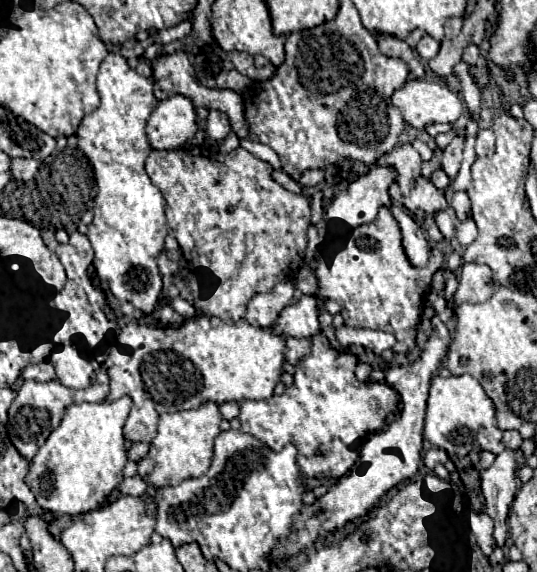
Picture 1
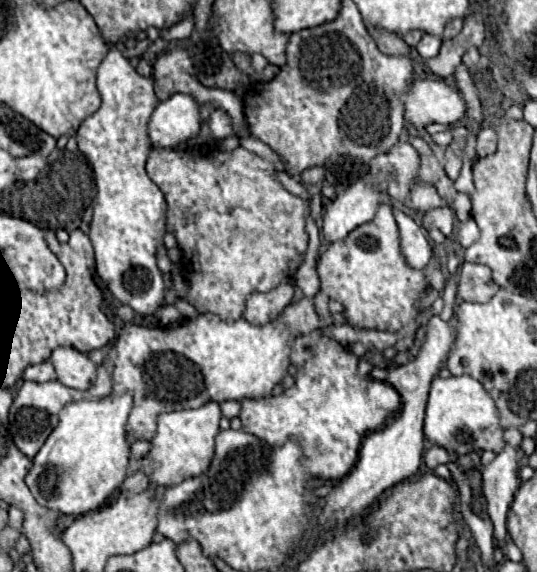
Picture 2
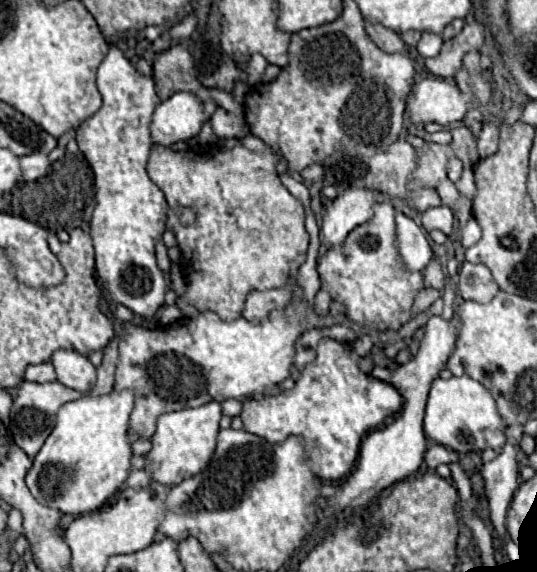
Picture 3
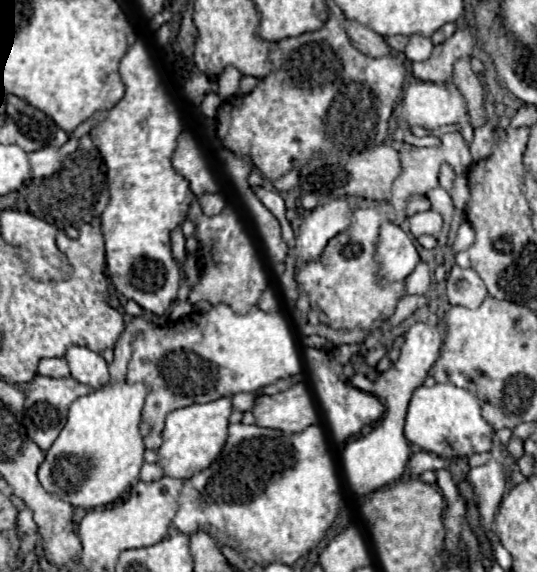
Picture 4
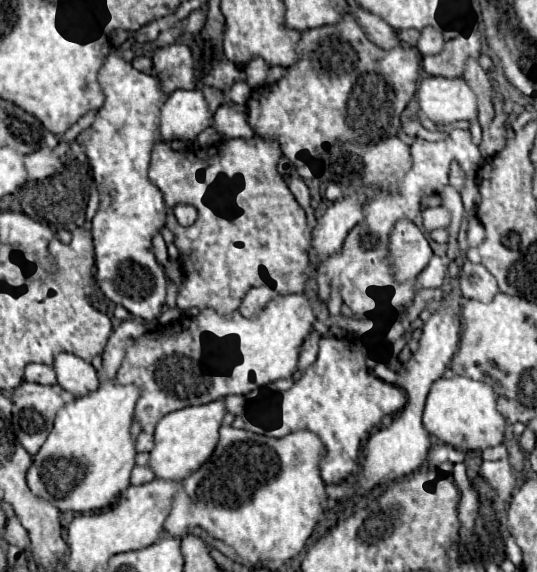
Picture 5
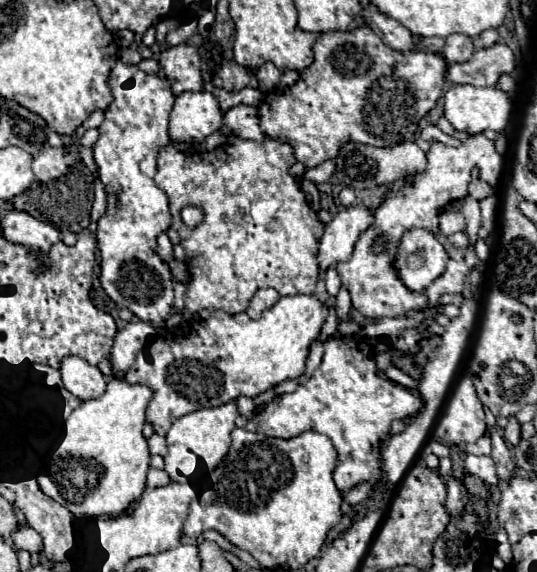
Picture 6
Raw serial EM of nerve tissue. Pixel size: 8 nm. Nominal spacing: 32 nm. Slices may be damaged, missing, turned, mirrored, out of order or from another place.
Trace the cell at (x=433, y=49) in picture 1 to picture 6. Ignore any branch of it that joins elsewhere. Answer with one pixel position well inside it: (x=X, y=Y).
(x=458, y=49)

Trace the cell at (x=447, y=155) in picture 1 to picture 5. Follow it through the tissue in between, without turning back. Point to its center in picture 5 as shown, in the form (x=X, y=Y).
(x=458, y=179)

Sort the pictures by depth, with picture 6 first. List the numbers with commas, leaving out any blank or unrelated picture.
6, 5, 4, 3, 2, 1

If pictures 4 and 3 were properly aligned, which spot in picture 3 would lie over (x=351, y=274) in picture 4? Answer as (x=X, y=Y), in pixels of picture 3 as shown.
(x=370, y=266)

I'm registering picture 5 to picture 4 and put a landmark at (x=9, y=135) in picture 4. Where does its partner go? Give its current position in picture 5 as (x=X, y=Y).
(x=1, y=139)

